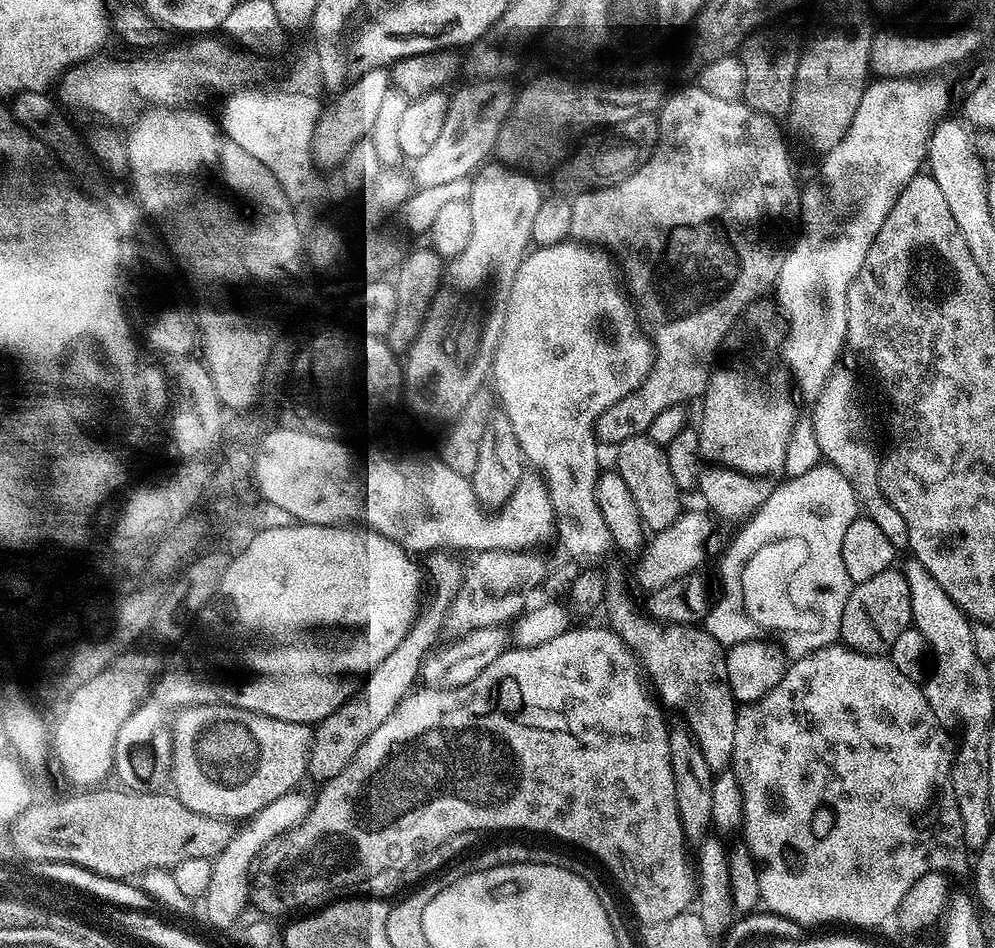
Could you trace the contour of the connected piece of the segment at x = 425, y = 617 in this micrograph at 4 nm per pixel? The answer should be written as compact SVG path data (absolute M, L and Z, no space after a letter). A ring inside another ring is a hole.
M441 550L427 553L423 557L428 567L428 597L423 597L418 611L412 619L410 630L394 651L387 658L382 658L374 671L369 672L366 679L352 693L347 702L338 706L334 714L315 725L312 734L312 749L308 755L309 777L314 776L318 782L335 779L343 768L354 758L354 754L394 714L396 707L413 691L414 685L420 680L420 667L429 652L437 647L440 632L445 631L448 622L448 611L452 603L458 598L458 590L464 581L465 565L455 560L457 557L451 551ZM453 556L453 557L452 557ZM365 683L365 684L364 684ZM413 683L413 684L412 684Z

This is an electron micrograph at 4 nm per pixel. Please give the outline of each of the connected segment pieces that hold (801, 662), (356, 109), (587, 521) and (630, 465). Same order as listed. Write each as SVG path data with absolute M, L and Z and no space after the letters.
M839 642L825 643L818 650L806 652L795 657L796 661L789 663L784 670L782 682L770 690L761 700L755 700L752 704L745 704L736 713L736 725L734 726L734 750L732 751L731 767L734 769L737 778L740 780L742 794L744 795L744 820L742 823L743 843L748 845L752 852L752 857L756 860L756 866L760 869L760 898L763 907L769 908L772 912L777 912L780 916L789 916L792 920L797 920L800 924L853 924L853 929L876 928L880 920L888 920L900 911L900 903L909 890L910 875L908 876L908 856L928 856L927 867L934 871L948 874L952 868L956 868L953 877L957 877L959 872L964 872L964 858L970 854L970 849L964 845L964 835L962 834L962 814L958 814L958 802L954 802L954 786L952 785L952 758L954 755L954 736L947 728L943 728L934 718L934 710L930 710L930 702L926 702L926 694L923 687L917 681L906 678L898 666L887 655L867 656L861 652L855 652L852 648L845 648Z
M375 68L370 74L362 74L345 92L339 93L332 105L325 107L314 132L314 154L319 161L339 165L350 154L358 141L371 133L374 121L378 118L386 90L390 86L388 68Z
M565 242L545 248L533 247L525 256L522 266L518 266L518 274L514 277L514 290L510 290L510 306L506 314L506 326L496 351L490 377L491 383L493 385L496 383L496 388L494 387L495 399L502 411L510 418L510 426L514 426L514 435L518 437L518 446L522 446L525 461L531 467L532 464L536 467L533 468L535 475L543 480L548 491L554 517L555 535L557 537L560 535L564 539L564 548L568 551L567 555L572 558L600 556L612 544L612 535L606 522L602 519L602 512L598 510L596 502L596 480L602 471L602 465L600 465L602 448L596 439L596 423L602 414L606 414L606 410L610 410L610 406L614 406L614 402L622 402L622 398L626 398L632 392L637 392L644 385L644 380L652 373L653 365L656 362L653 341L650 339L649 333L642 327L634 304L634 309L632 309L632 304L628 301L629 293L627 291L624 293L623 288L626 288L626 284L622 279L621 269L618 267L617 261L603 247L583 242Z
M645 434L626 438L626 442L615 445L614 452L616 452L614 470L622 478L622 482L626 482L626 487L634 498L634 506L638 506L638 514L645 529L653 533L666 530L666 526L676 521L682 511L682 505L680 505L682 490L670 475L667 451Z

